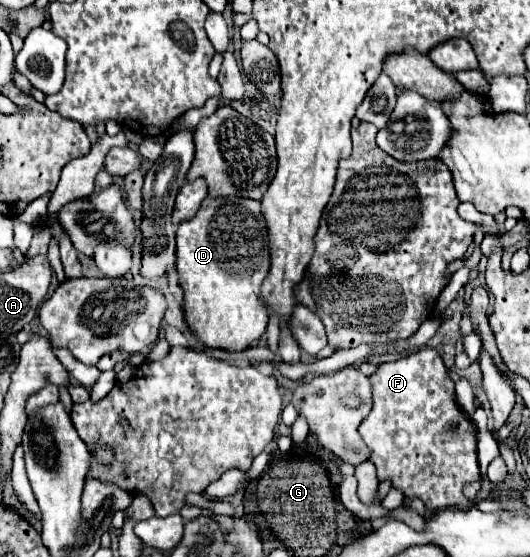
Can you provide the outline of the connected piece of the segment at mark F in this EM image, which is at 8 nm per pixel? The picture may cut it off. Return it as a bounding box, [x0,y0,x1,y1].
[359,349,479,511]

